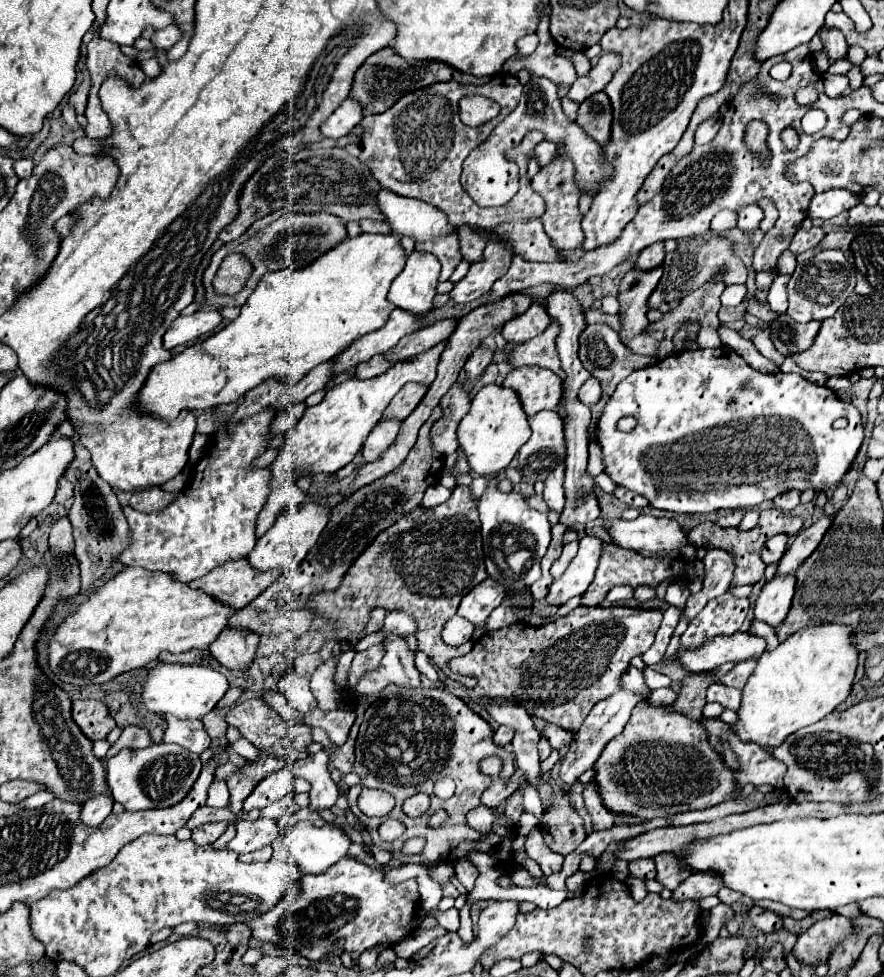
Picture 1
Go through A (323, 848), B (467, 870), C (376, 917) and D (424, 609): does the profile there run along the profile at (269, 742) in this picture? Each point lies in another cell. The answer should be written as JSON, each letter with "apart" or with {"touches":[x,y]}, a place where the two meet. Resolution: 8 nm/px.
{"A":"apart","B":"apart","C":"apart","D":"apart"}

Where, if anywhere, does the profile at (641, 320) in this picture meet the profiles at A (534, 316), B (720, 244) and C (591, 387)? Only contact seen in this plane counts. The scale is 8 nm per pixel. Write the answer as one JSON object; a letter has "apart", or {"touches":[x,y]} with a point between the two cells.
{"A":"apart","B":{"touches":[655,287]},"C":"apart"}

